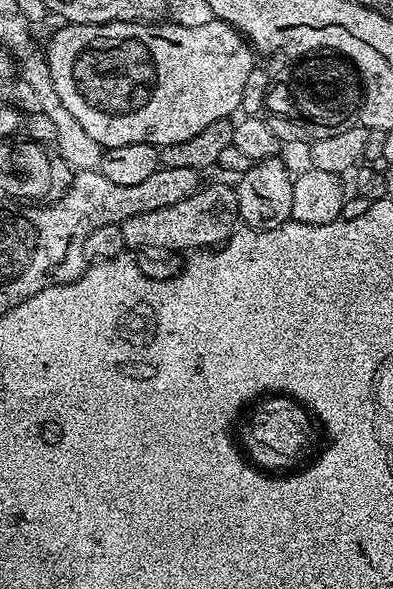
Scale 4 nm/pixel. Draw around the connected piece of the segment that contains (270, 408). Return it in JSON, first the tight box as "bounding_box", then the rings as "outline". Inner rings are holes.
{"bounding_box":[224,388,332,484],"outline":[[[280,388],[244,396],[244,404],[232,412],[232,420],[228,420],[224,432],[228,432],[228,440],[232,440],[240,464],[244,464],[248,472],[256,472],[260,484],[288,484],[288,480],[312,472],[312,468],[328,456],[328,448],[332,448],[332,432],[328,432],[324,416],[320,416],[308,400],[300,400],[296,392],[280,392]]]}

